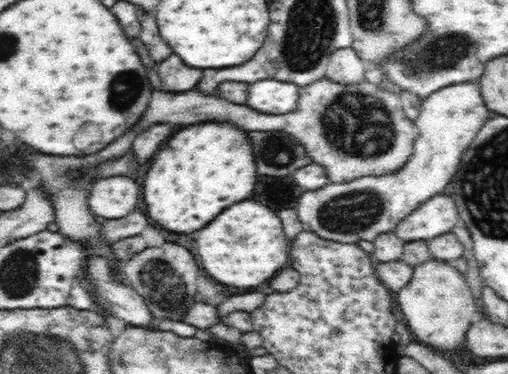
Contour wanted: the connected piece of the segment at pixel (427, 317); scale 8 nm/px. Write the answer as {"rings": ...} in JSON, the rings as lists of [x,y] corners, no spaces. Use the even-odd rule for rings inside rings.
{"rings":[[[432,258],[413,266],[412,278],[398,291],[397,306],[404,314],[406,327],[418,340],[440,352],[463,352],[464,336],[470,325],[479,318],[474,294],[464,274],[447,261]]]}

